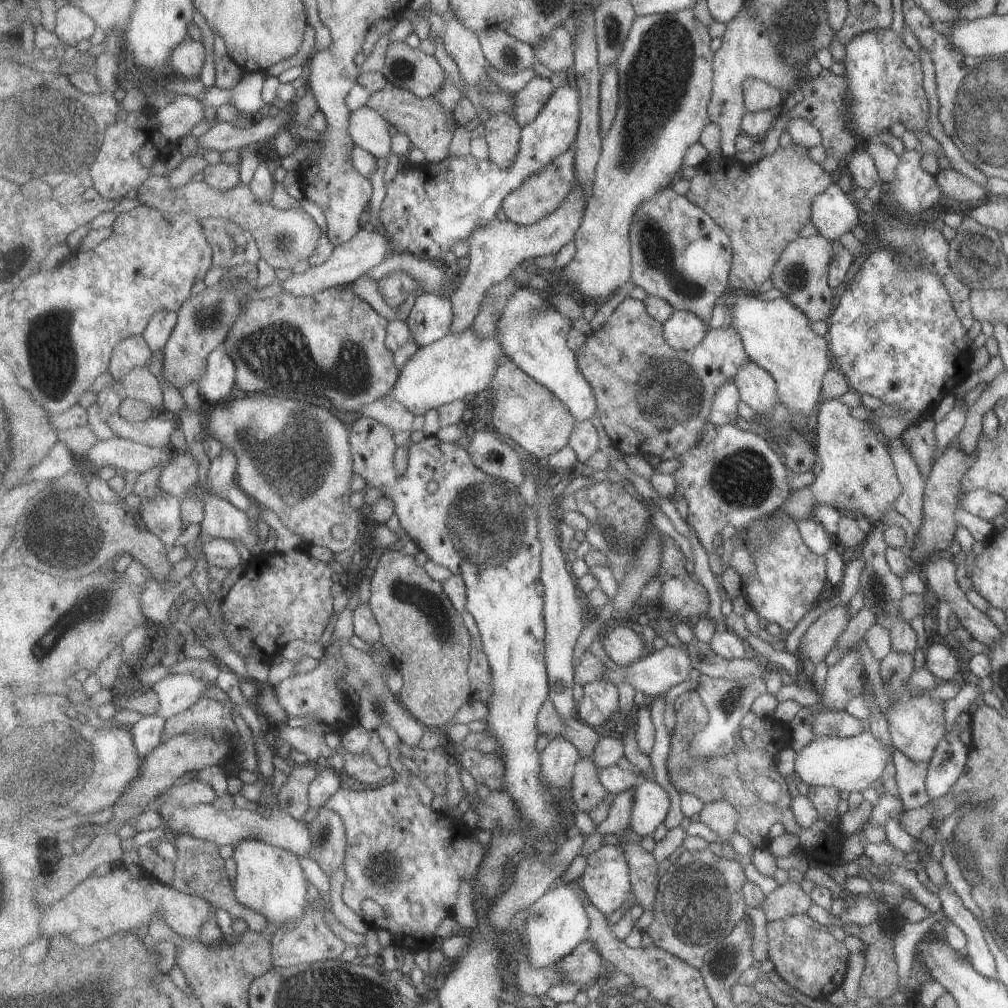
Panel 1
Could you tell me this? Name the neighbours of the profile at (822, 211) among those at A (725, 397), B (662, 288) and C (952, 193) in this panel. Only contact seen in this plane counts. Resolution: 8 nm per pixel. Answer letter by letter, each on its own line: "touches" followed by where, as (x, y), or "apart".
A: apart
B: apart
C: apart

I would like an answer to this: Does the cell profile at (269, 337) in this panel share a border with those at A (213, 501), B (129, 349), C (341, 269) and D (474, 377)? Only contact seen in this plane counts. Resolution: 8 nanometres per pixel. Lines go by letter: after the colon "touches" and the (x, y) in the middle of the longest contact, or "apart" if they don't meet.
A: apart
B: apart
C: touches (315, 292)
D: touches (395, 384)

